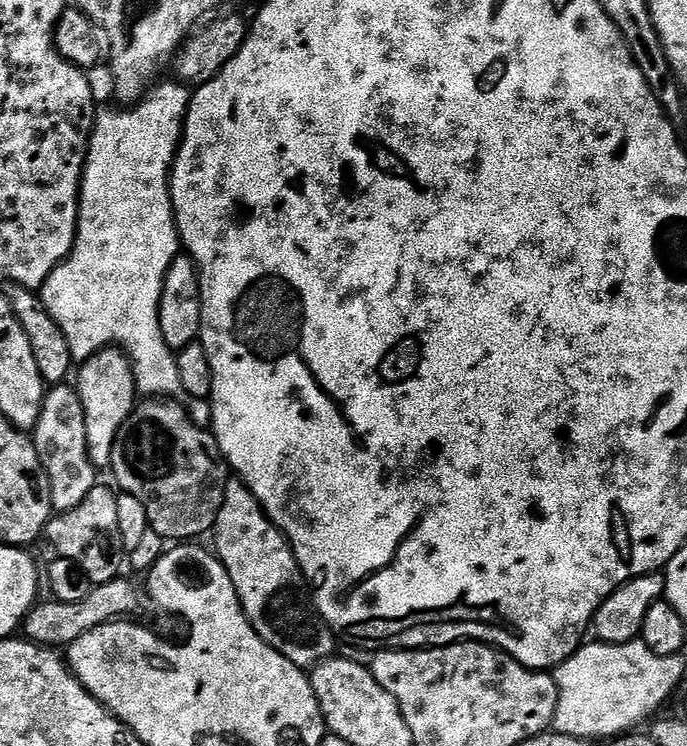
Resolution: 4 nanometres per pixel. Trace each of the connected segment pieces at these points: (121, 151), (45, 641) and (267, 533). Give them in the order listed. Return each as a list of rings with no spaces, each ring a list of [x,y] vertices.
[[[175,82],[176,84],[160,84],[157,83],[143,98],[135,101],[134,106],[124,106],[119,112],[116,108],[101,107],[96,113],[96,122],[92,125],[92,137],[88,140],[88,157],[84,163],[84,177],[80,180],[80,213],[78,214],[78,222],[76,223],[76,245],[72,247],[72,252],[65,258],[63,262],[57,266],[54,271],[48,275],[43,284],[38,289],[40,301],[46,306],[46,310],[50,314],[50,318],[54,318],[54,322],[58,322],[58,327],[62,329],[62,334],[66,334],[66,346],[70,350],[73,361],[83,362],[91,358],[94,354],[98,354],[103,348],[117,347],[121,352],[127,356],[129,362],[132,363],[132,373],[134,374],[134,382],[136,383],[136,391],[144,398],[176,398],[182,393],[182,381],[178,379],[178,362],[176,361],[176,352],[170,347],[166,346],[166,342],[162,338],[162,330],[160,329],[160,299],[162,298],[162,286],[166,278],[166,270],[174,262],[176,256],[181,255],[182,245],[180,243],[180,231],[176,229],[176,215],[172,209],[172,185],[170,183],[172,178],[172,164],[176,160],[176,154],[180,151],[180,142],[184,135],[184,118],[188,114],[188,103],[192,101],[192,92],[189,91],[183,83]]]
[[[117,578],[92,587],[82,598],[82,602],[62,602],[55,598],[37,603],[29,609],[22,623],[22,632],[34,644],[43,644],[46,648],[63,649],[74,643],[82,634],[94,630],[94,626],[108,624],[129,615],[128,611],[136,604],[136,588],[125,578]]]
[[[239,478],[229,479],[224,488],[215,536],[214,555],[230,574],[242,610],[258,638],[305,670],[329,659],[337,651],[337,637],[317,613],[288,540],[275,528],[252,491]]]

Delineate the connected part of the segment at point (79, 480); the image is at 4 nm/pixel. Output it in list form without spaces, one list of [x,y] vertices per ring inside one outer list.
[[[71,383],[58,384],[49,387],[45,391],[40,417],[32,436],[32,445],[36,447],[38,458],[42,462],[44,472],[48,476],[48,497],[52,503],[53,513],[59,514],[74,510],[74,506],[82,503],[86,498],[86,494],[90,494],[90,490],[97,487],[98,480],[96,480],[96,476],[98,476],[98,470],[92,465],[88,457],[86,420],[82,410],[82,402],[80,401],[79,392],[76,391]]]

